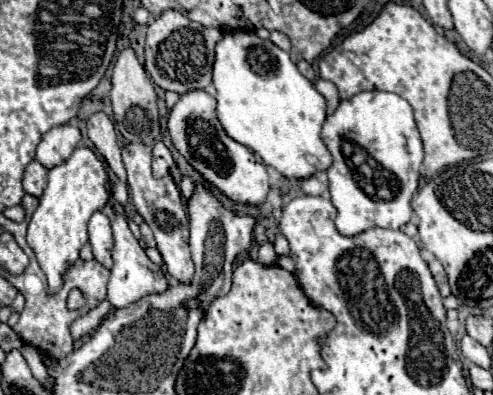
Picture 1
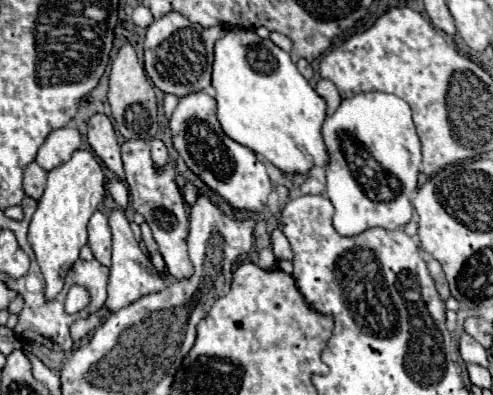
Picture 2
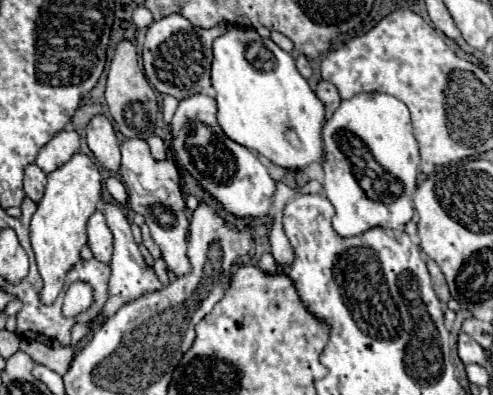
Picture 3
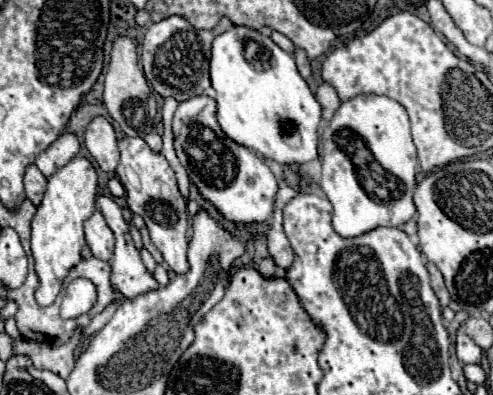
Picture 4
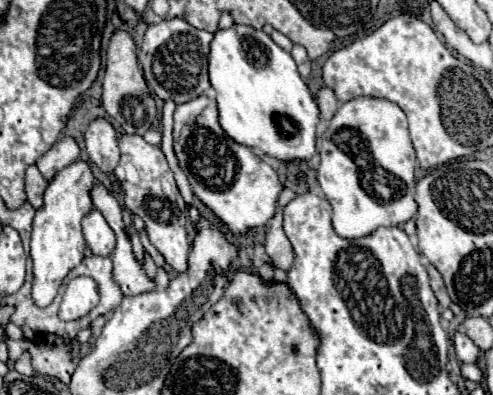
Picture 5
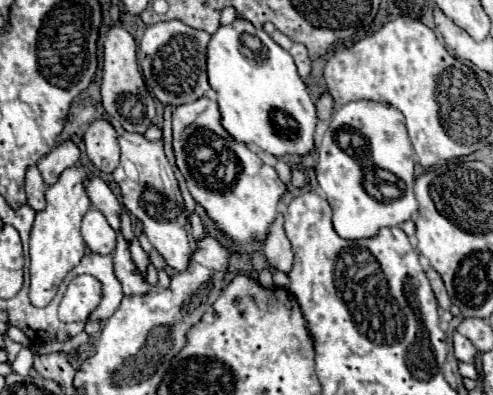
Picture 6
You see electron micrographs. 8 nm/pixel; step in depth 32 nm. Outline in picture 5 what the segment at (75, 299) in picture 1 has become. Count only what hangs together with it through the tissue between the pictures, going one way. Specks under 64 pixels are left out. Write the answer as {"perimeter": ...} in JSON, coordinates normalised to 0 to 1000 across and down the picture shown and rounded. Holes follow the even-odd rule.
{"perimeter":[[[158,699],[138,714],[122,770],[122,805],[162,810],[199,770],[199,719],[183,699]]]}

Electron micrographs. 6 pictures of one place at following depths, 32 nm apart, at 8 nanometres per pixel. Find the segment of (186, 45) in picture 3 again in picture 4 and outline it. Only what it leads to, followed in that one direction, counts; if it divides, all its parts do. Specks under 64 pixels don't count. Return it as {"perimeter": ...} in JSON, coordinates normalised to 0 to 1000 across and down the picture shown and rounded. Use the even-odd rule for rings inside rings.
{"perimeter":[[[345,41],[316,61],[304,61],[284,132],[284,152],[304,223],[320,233],[329,248],[345,243],[361,258],[385,253],[389,243],[402,243],[418,223],[426,223],[426,192],[422,192],[426,111],[446,81],[462,76],[467,66],[471,56],[462,46],[450,46],[430,81],[402,76],[389,71],[389,61],[381,61],[381,51],[373,51],[369,41]]]}

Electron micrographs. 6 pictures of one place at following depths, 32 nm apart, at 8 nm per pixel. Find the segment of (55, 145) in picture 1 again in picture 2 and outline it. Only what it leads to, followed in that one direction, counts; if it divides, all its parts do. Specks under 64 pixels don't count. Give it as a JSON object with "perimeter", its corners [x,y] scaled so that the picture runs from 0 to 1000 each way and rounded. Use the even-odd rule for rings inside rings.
{"perimeter":[[[134,319],[134,324],[118,324],[114,334],[105,334],[105,344],[97,344],[97,354],[81,370],[81,385],[73,395],[73,410],[93,430],[110,430],[114,420],[130,415],[158,375],[162,375],[166,354],[162,339],[150,319]]]}

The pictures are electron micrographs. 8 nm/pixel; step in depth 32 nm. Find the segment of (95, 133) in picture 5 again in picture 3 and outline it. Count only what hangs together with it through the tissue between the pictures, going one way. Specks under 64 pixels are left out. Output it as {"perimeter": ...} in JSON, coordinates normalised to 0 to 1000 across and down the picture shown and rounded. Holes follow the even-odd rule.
{"perimeter":[[[191,294],[174,324],[174,365],[199,415],[231,441],[243,425],[243,375],[235,334],[215,294]]]}

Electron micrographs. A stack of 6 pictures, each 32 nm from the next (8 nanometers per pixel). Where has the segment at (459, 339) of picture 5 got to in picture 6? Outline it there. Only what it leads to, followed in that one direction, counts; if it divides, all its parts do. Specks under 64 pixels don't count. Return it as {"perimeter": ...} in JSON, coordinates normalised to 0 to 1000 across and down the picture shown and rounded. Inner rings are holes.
{"perimeter":[[[921,841],[921,901],[933,916],[961,916],[966,906],[966,881],[953,871],[949,856],[933,851],[929,841]]]}

